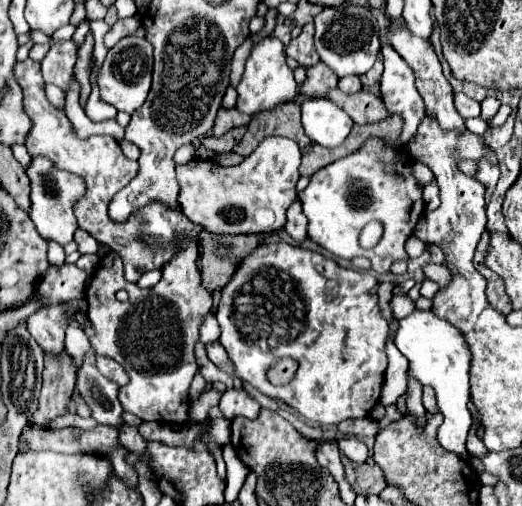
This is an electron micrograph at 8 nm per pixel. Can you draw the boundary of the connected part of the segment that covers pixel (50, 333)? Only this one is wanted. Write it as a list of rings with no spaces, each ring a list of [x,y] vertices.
[[[75,299],[68,303],[44,307],[36,315],[28,317],[28,331],[48,355],[60,355],[64,351],[64,335],[68,327],[68,309],[82,312],[88,308],[86,299]]]

